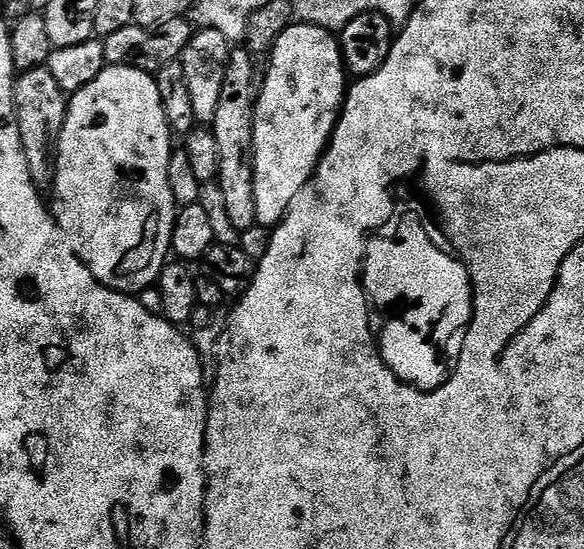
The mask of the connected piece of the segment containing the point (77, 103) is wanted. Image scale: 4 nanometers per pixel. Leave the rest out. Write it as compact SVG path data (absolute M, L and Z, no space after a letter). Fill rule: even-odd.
M106 65L104 72L95 76L95 80L91 84L87 84L87 88L83 88L69 98L69 110L65 113L63 132L57 145L57 174L53 177L51 187L51 195L53 194L51 209L53 218L64 232L69 247L77 254L77 259L89 269L91 276L95 276L97 282L102 282L111 290L119 290L122 294L130 296L136 295L138 292L152 287L160 278L163 267L167 265L167 259L171 254L173 225L179 209L179 201L177 202L176 196L173 195L173 186L169 183L169 165L173 162L173 141L175 141L175 135L169 128L163 100L159 96L156 77L137 70L134 66Z

